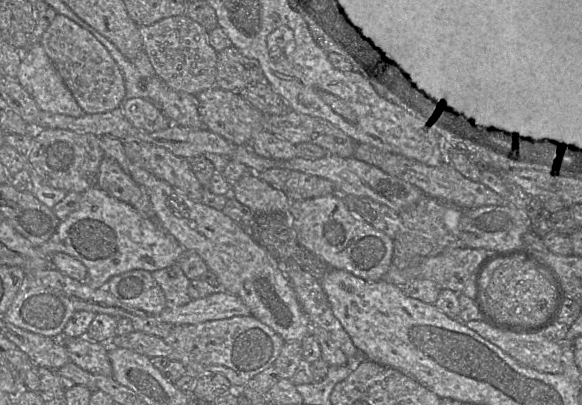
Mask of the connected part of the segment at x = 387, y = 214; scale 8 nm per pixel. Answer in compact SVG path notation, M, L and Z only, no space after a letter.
M352 195L343 196L349 210L375 229L387 234L393 240L402 228L399 213L369 198Z

